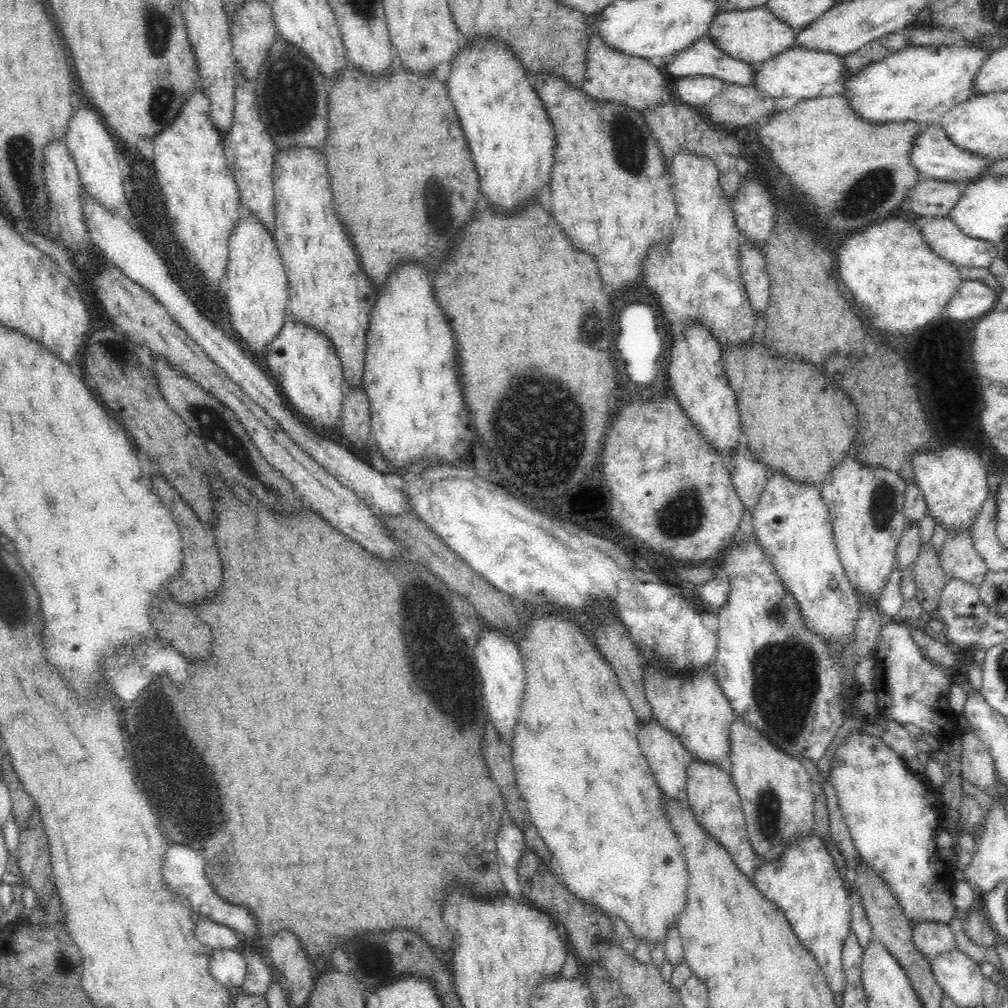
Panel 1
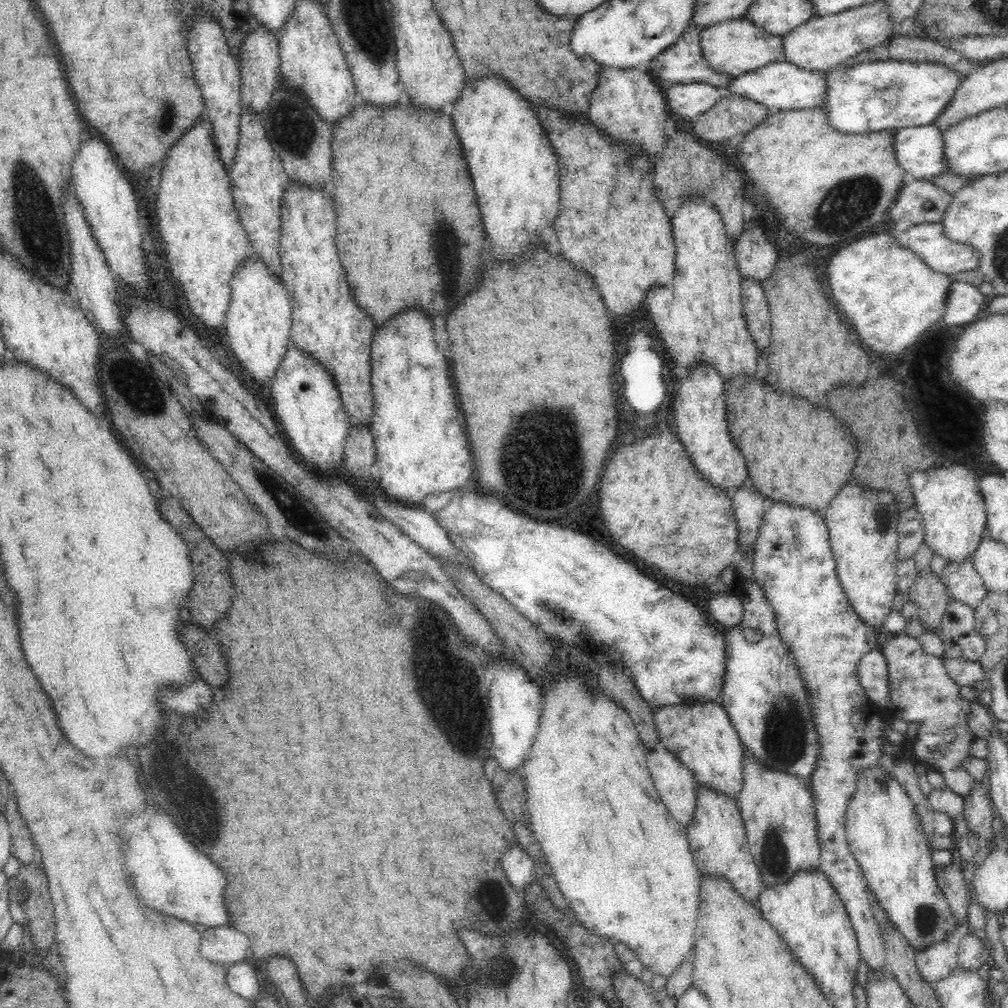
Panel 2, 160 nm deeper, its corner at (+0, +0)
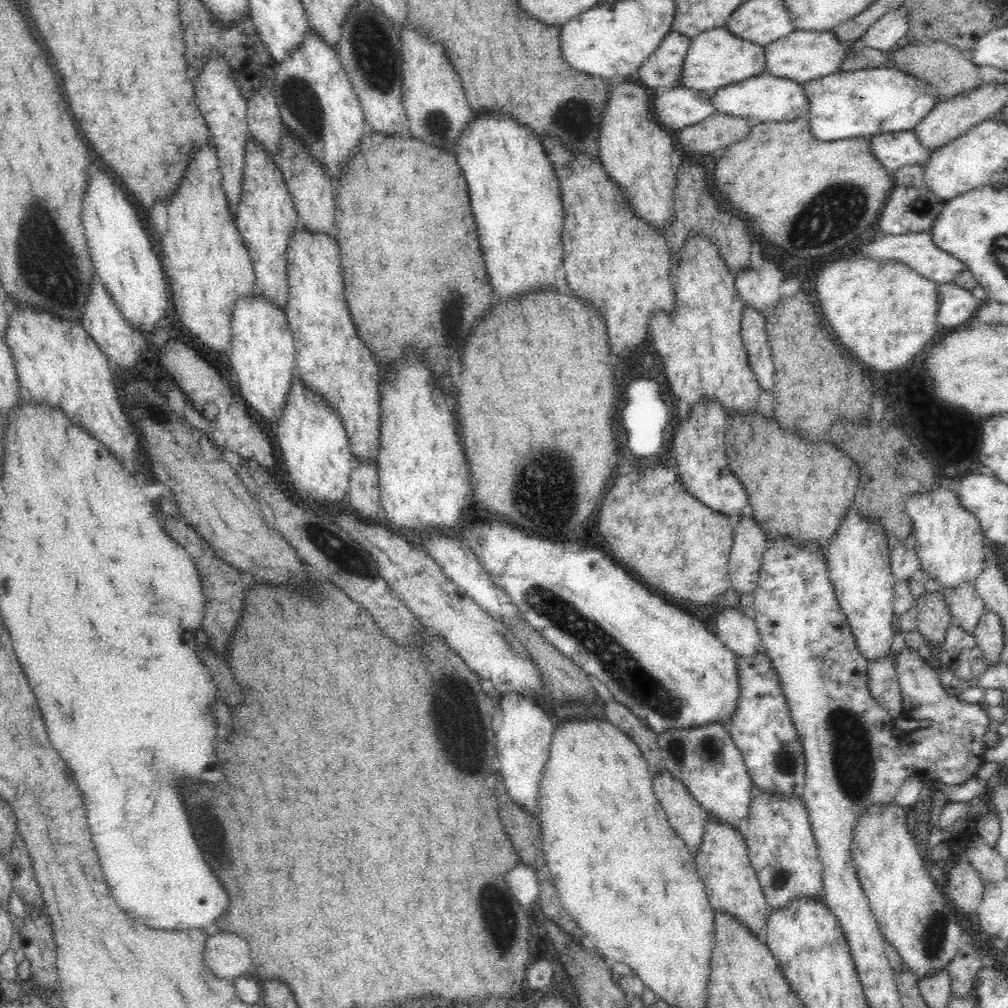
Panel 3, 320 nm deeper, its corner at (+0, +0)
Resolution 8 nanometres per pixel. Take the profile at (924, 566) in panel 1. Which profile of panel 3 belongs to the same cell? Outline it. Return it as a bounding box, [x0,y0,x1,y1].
[915,592,952,648]

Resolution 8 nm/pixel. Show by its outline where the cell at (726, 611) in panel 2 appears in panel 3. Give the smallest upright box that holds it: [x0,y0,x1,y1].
[716,608,763,660]

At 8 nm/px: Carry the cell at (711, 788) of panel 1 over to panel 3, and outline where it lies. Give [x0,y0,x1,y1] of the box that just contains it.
[695,818,771,937]

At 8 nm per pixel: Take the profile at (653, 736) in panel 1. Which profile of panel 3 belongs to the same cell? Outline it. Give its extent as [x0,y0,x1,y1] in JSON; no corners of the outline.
[653,769,707,858]

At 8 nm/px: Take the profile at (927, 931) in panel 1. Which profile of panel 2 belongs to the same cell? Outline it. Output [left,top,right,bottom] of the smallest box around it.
[915,918,972,986]

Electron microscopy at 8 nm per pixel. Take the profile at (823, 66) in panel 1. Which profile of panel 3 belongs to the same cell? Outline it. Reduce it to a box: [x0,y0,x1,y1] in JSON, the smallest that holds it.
[710,72,808,124]

